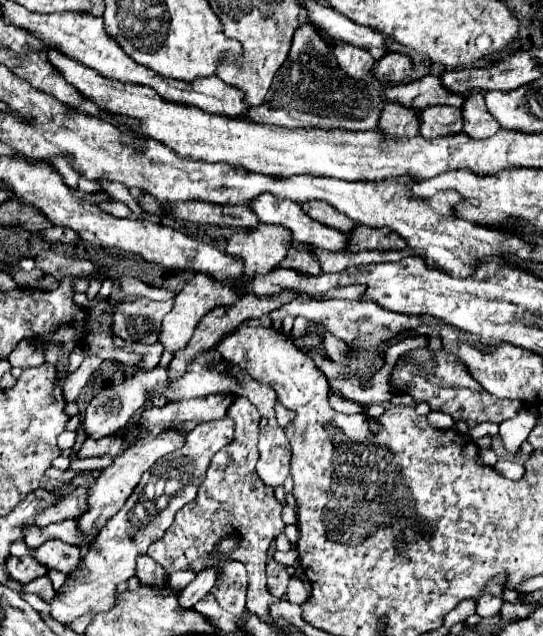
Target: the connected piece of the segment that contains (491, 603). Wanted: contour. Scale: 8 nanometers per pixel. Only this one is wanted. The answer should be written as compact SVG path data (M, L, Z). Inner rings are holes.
M486 593L476 601L476 615L480 615L482 619L490 619L490 617L498 615L500 605L502 605L502 599Z

